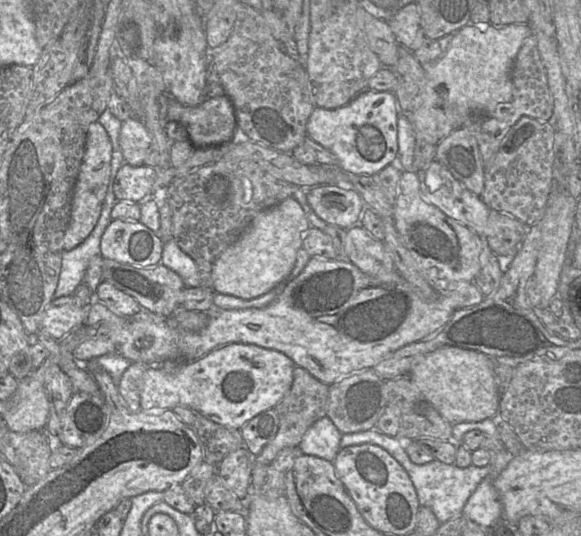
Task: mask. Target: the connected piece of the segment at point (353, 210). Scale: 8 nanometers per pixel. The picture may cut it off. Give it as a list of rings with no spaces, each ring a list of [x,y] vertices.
[[[335,184],[319,185],[307,189],[307,203],[315,214],[327,224],[348,229],[367,208],[359,193]]]

